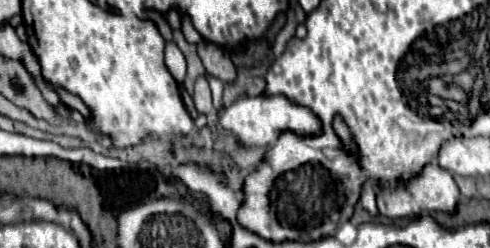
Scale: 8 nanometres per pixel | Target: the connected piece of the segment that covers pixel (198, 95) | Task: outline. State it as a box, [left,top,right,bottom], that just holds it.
[192,79,212,113]

